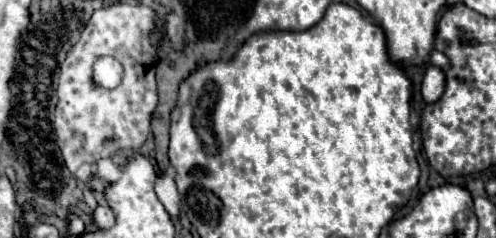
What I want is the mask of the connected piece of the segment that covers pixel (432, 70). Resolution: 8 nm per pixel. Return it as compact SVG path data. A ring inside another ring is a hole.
M428 65L426 73L424 73L424 81L422 81L422 97L426 103L436 103L444 93L444 73L434 67Z

